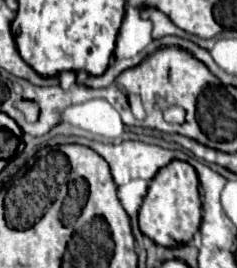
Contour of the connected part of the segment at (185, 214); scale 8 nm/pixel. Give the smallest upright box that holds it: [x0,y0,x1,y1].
[139,160,201,248]

